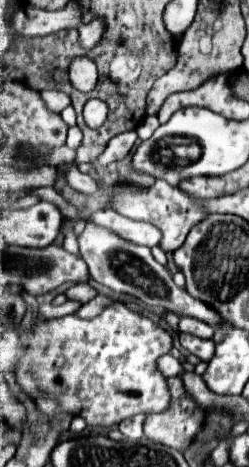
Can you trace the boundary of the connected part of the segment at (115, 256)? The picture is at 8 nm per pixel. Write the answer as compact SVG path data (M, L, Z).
M88 224L84 228L82 236L78 238L78 246L80 246L82 260L88 264L90 276L96 282L104 284L106 288L110 288L114 294L134 296L140 304L144 304L152 310L166 310L166 312L172 312L180 318L194 316L196 320L206 320L206 324L210 324L214 330L224 326L222 316L214 308L192 298L184 288L178 288L172 282L172 274L152 258L150 248L126 242L126 240L118 238L116 234L108 232L106 228L100 228L94 224Z

